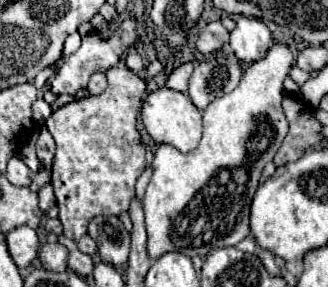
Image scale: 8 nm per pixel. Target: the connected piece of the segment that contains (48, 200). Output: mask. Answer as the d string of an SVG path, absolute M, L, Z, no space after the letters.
M45 184L41 188L41 194L39 194L39 208L43 214L49 212L49 208L55 204L55 194L53 194L53 186L51 184Z

